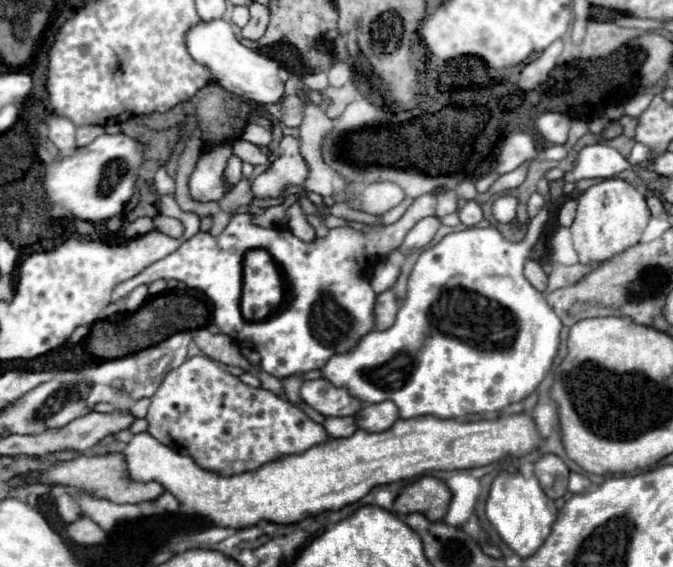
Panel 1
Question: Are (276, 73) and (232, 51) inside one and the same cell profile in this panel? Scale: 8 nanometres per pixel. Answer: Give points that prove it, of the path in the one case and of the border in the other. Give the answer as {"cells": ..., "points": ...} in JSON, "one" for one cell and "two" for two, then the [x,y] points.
{"cells":"one","points":[[254,69]]}

